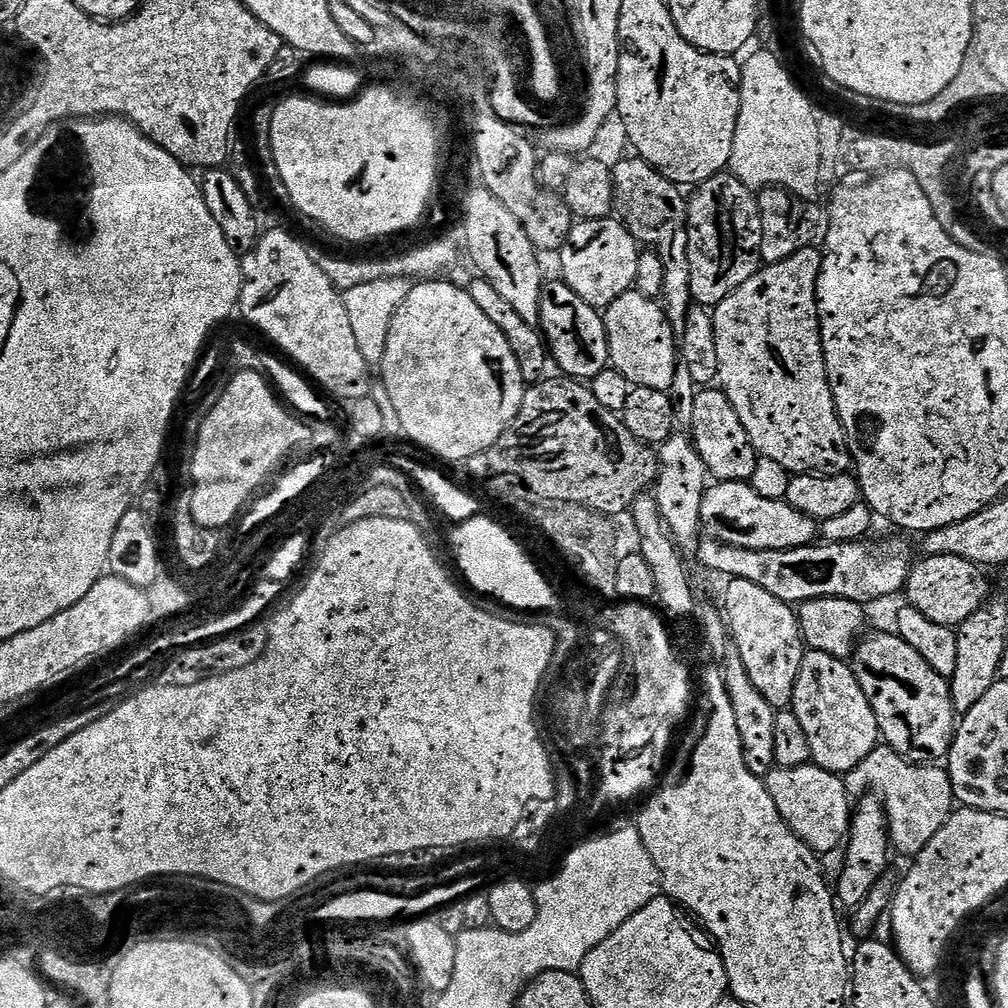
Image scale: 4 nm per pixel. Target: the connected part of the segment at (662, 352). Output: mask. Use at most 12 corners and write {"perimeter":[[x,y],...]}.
{"perimeter":[[633,290],[603,313],[608,358],[635,387],[668,392],[678,336]]}

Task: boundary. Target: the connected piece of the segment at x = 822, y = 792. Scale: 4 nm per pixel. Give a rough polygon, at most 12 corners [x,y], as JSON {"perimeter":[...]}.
{"perimeter":[[809,762],[775,767],[778,814],[813,852],[845,843],[850,793]]}

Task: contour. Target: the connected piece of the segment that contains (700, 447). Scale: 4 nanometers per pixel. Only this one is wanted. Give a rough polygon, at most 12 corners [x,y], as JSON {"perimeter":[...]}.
{"perimeter":[[704,386],[690,439],[709,477],[751,481],[758,459],[730,398]]}

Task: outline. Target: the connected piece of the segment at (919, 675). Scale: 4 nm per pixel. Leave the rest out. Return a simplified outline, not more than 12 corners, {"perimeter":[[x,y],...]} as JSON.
{"perimeter":[[895,631],[851,666],[883,743],[943,761],[958,723],[949,681]]}

